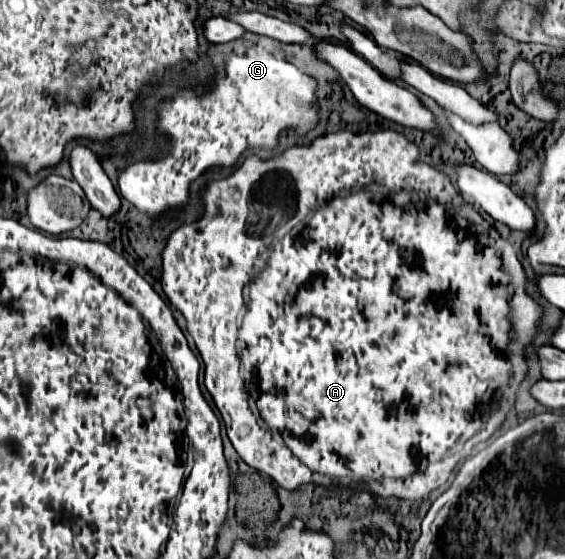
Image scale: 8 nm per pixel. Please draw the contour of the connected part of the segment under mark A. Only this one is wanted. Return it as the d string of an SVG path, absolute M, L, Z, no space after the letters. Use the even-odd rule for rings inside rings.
M337 129L337 131L329 131L321 139L313 139L311 145L289 147L283 153L273 155L271 159L261 159L259 155L251 153L245 157L245 161L239 167L235 167L235 171L229 177L221 181L211 181L207 189L201 191L201 201L203 201L203 215L197 221L179 225L169 235L161 251L161 259L163 259L161 285L171 305L179 309L187 319L187 331L193 337L205 363L205 387L211 393L225 421L229 441L233 443L235 451L249 467L269 475L283 489L297 489L303 483L327 487L332 482L330 477L351 477L357 481L368 481L363 489L383 498L395 496L399 499L423 499L433 489L441 487L453 473L455 463L451 463L451 459L445 459L445 455L467 457L477 443L487 441L503 425L509 409L515 405L517 385L519 381L523 381L527 371L525 349L536 338L544 311L527 294L525 275L523 275L523 287L517 287L513 279L507 279L505 271L501 269L501 257L495 251L493 239L489 235L491 225L455 191L453 183L445 173L419 161L419 147L413 141L409 141L401 131L379 129L367 133L353 133L349 129ZM373 181L381 181L381 185L387 185L387 191L373 191L369 187ZM285 231L289 233L287 237L293 237L293 241L289 243L285 241L283 237ZM245 285L249 285L247 313L241 319L241 325L237 325L237 315L239 309L243 307Z

